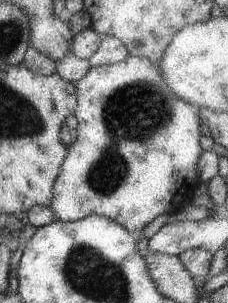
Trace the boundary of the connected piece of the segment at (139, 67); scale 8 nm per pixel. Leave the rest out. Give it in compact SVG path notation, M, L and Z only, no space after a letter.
M132 55L114 64L91 66L90 70L75 85L77 88L77 107L75 110L75 116L78 120L77 135L70 147L67 148L66 158L61 164L59 175L53 186L53 201L50 206L53 208L56 220L75 221L90 215L98 215L111 218L124 228L127 228L128 232L137 235L160 214L170 214L191 204L197 186L200 184L196 164L198 164L200 155L203 152L200 147L200 136L202 135L200 133L200 124L202 122L199 112L201 106L185 103L185 100L175 97L175 94L161 77L158 63Z

